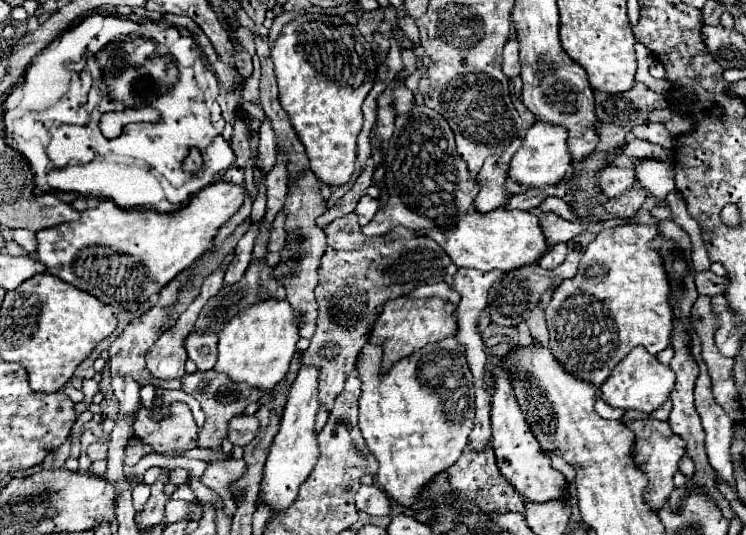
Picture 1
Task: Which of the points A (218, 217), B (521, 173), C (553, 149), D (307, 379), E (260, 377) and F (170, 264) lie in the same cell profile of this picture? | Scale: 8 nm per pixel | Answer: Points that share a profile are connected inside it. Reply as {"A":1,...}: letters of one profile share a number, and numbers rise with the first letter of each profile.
{"A":1,"B":2,"C":2,"D":3,"E":4,"F":1}

